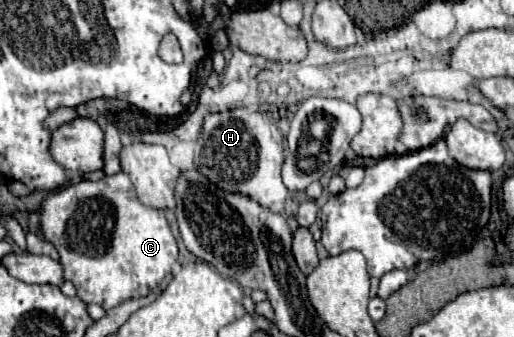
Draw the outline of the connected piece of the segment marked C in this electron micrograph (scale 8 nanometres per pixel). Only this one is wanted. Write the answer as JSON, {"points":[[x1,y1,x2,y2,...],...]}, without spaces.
{"points":[[125,172,105,176,97,182,81,180,77,184,67,184,51,192,41,202,39,228,45,240,57,248,65,280,73,282,77,296,85,304,99,304,105,310,111,310,113,306,119,306,129,298,143,298,145,294,153,292,161,284,161,280,171,274,171,268,177,260,177,242,169,230,165,212,139,202]]}

